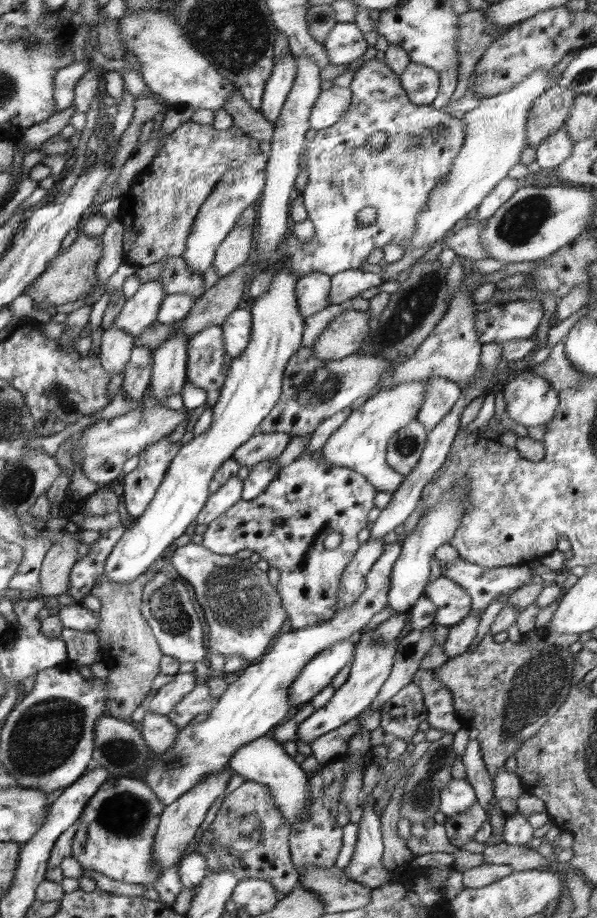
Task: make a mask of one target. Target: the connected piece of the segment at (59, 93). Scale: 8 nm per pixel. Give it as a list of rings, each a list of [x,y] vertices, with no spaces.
[[[89,58],[89,63],[74,61],[70,66],[56,72],[54,76],[54,100],[57,104],[57,112],[55,113],[62,112],[65,108],[72,106],[76,83],[93,67],[95,65]]]

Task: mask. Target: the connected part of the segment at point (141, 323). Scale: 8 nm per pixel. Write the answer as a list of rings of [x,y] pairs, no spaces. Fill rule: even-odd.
[[[160,282],[141,284],[138,292],[124,304],[122,312],[118,314],[110,328],[124,330],[134,338],[140,336],[152,322],[157,320],[165,296],[164,287]]]

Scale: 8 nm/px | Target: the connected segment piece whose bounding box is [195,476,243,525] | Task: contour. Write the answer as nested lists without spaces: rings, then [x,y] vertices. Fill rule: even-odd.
[[[235,476],[227,480],[220,490],[217,490],[208,497],[201,513],[196,517],[195,524],[209,525],[214,522],[221,514],[232,508],[242,499],[243,481]]]

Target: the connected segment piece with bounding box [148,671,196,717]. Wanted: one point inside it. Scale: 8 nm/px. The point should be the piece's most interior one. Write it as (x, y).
(164, 701)

